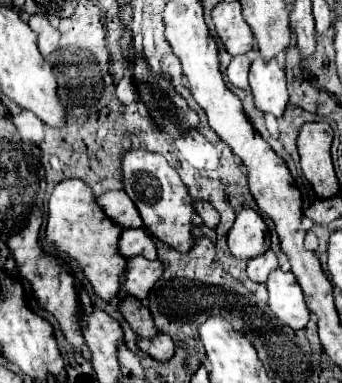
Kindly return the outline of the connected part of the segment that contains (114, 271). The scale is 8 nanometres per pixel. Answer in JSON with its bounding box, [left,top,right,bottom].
[48,179,126,301]

